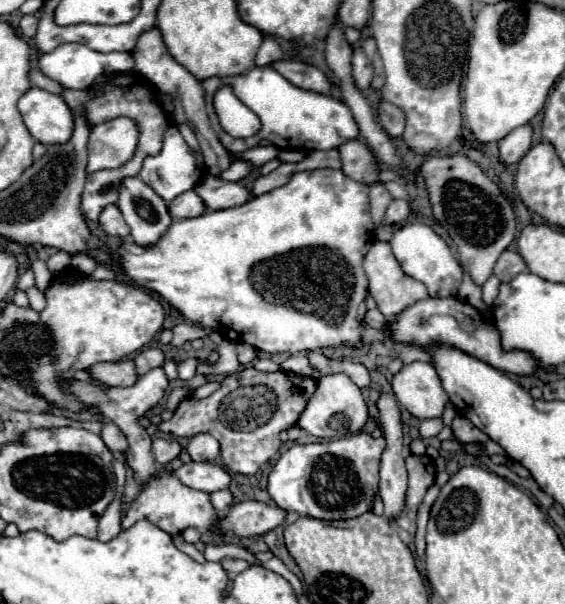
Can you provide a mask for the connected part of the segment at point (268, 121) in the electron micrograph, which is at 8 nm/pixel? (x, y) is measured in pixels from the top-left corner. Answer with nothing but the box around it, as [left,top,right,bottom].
[202,67,358,151]

